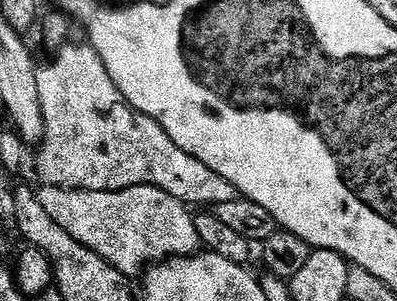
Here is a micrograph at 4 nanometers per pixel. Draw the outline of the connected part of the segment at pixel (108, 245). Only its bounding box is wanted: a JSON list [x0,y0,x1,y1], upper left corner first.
[36,185,162,280]

